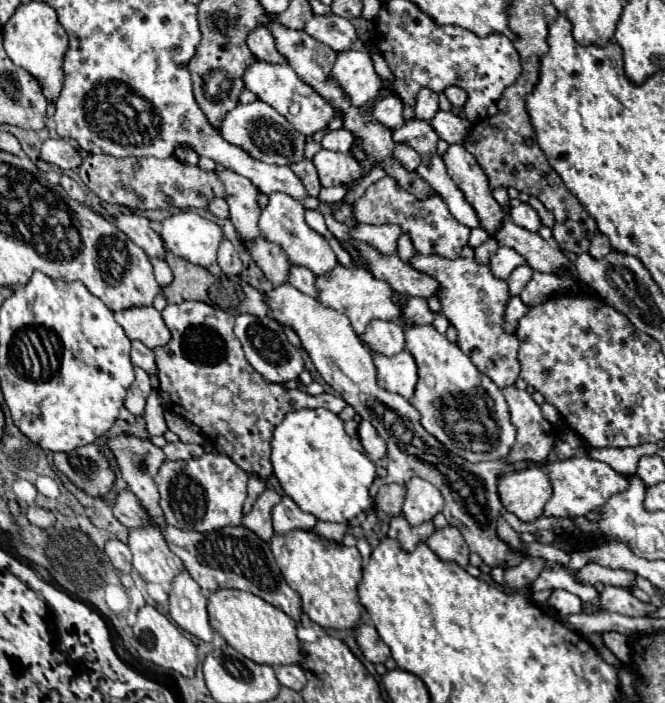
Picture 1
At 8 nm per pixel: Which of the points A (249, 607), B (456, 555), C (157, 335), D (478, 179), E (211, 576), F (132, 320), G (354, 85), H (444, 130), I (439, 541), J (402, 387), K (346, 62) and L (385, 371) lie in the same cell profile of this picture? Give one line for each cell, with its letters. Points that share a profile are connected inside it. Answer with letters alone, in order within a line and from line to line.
A
B I
C F
D
E
G K
H
J L

